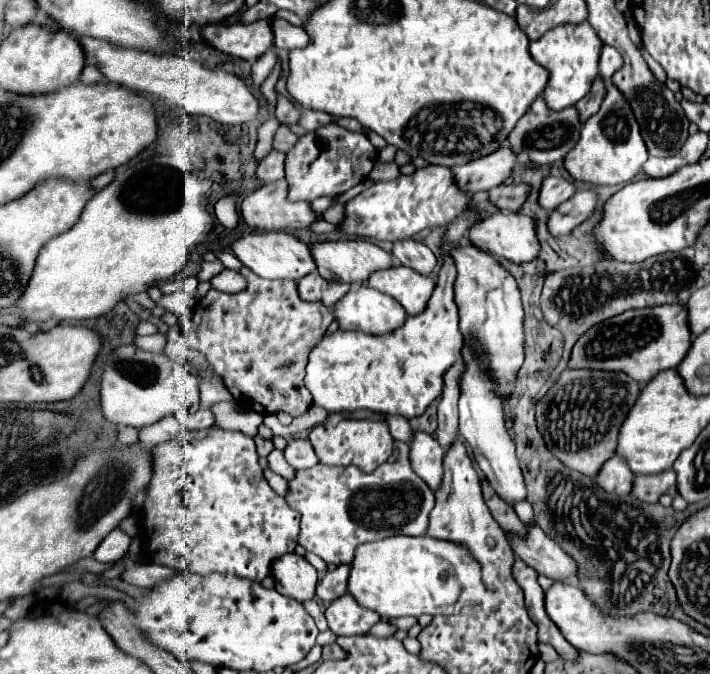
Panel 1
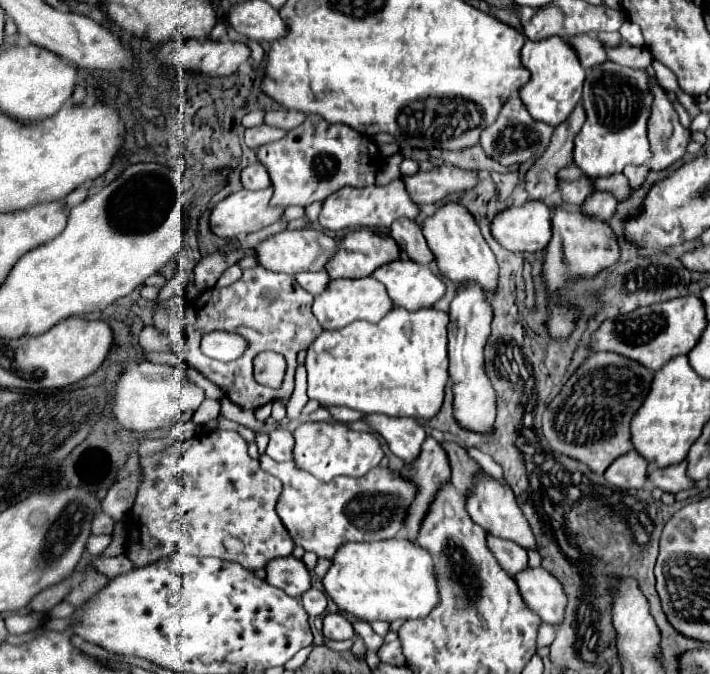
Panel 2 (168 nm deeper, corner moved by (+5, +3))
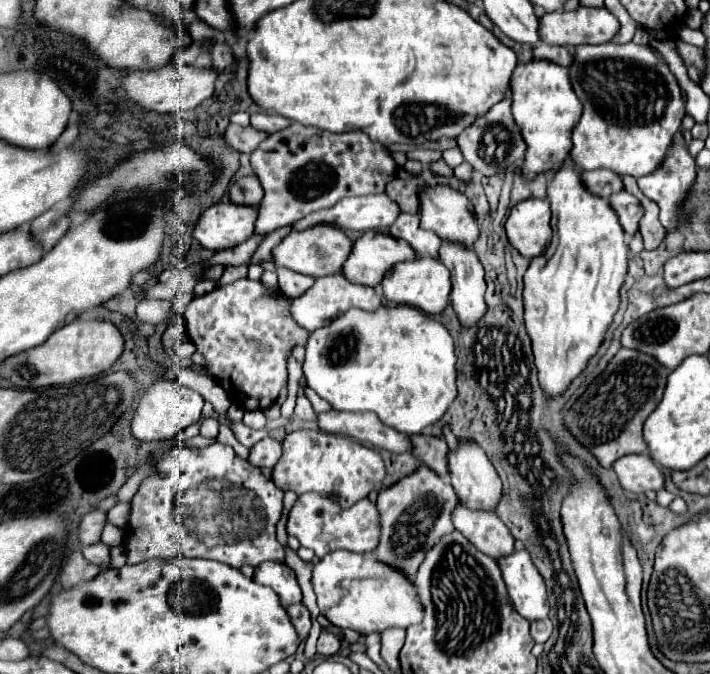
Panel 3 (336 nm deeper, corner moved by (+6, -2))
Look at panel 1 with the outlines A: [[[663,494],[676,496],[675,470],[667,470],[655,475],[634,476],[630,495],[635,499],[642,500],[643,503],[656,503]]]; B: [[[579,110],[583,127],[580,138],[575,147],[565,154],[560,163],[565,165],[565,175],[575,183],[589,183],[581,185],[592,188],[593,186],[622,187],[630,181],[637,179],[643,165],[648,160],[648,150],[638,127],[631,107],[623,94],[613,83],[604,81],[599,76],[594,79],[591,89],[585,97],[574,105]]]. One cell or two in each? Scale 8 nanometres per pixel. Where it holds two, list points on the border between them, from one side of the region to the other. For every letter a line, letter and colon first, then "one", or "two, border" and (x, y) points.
A: one
B: two, border (607, 81), (605, 83), (605, 94), (602, 103), (584, 122)

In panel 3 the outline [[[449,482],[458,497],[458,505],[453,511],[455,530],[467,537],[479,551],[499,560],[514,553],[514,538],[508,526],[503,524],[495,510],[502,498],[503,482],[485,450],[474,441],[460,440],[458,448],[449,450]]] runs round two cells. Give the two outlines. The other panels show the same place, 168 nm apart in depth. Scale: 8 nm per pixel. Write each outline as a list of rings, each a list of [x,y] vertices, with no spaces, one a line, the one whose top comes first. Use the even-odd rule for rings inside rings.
[[[460,440],[458,448],[449,450],[449,482],[458,497],[458,504],[472,512],[494,512],[502,498],[503,482],[485,450],[474,441]]]
[[[458,504],[452,518],[455,530],[465,535],[468,541],[488,557],[499,560],[516,551],[513,535],[495,511],[472,512]]]

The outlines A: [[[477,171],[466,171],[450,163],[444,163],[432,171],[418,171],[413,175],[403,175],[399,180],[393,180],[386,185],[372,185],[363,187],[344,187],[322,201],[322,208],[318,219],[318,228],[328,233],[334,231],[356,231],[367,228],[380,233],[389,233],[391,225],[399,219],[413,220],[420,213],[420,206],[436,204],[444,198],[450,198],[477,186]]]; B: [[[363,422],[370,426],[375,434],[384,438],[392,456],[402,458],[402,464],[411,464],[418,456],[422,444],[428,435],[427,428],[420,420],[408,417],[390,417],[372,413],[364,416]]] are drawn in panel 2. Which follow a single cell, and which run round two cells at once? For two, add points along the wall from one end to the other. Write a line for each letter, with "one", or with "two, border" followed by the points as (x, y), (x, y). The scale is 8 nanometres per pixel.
A: two, border (401, 179), (400, 181), (405, 187), (407, 194), (417, 204)
B: one

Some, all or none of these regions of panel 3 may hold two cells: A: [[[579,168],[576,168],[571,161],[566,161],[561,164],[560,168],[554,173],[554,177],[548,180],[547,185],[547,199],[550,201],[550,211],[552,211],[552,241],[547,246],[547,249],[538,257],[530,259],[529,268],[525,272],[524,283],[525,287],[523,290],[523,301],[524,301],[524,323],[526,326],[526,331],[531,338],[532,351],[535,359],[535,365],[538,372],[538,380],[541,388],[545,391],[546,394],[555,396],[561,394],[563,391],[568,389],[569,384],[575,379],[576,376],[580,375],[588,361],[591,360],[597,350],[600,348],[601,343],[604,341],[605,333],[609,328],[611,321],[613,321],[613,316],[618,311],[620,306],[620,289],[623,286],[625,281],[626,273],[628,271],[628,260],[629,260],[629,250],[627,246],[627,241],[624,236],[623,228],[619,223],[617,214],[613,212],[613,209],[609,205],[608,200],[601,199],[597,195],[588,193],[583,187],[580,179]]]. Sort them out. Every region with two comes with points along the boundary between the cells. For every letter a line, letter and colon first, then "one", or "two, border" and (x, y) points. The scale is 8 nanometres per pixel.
A: one

